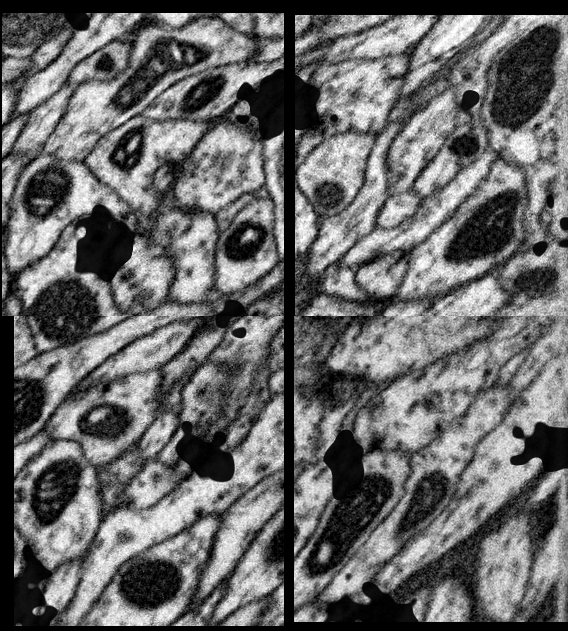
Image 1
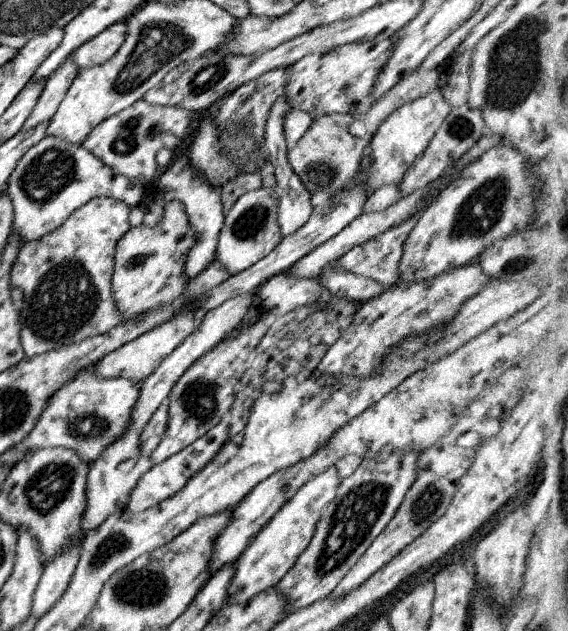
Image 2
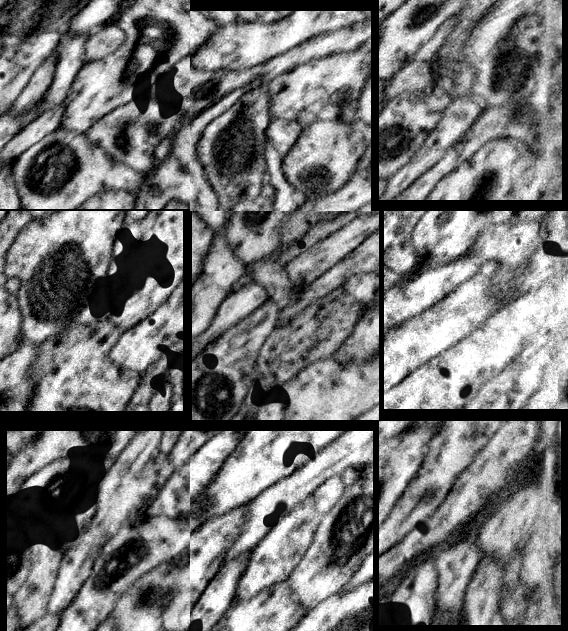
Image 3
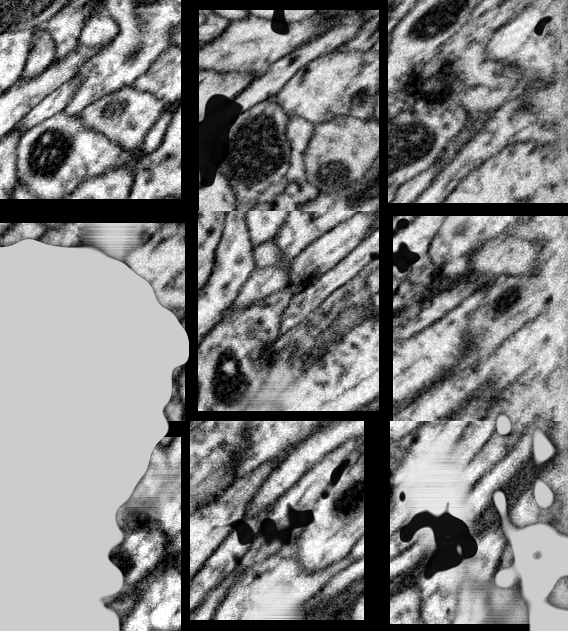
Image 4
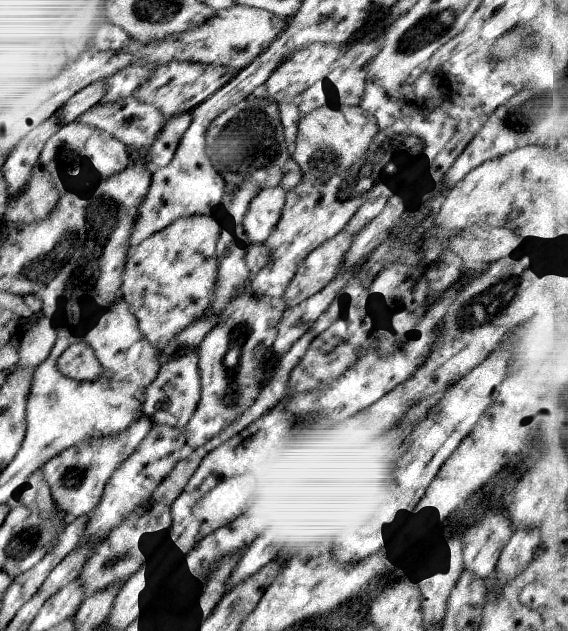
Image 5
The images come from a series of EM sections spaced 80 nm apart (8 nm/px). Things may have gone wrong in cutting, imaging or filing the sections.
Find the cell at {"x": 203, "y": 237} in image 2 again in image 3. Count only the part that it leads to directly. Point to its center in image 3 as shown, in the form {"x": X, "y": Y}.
{"x": 189, "y": 175}

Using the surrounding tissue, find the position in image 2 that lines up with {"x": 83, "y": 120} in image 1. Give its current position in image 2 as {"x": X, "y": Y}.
{"x": 82, "y": 107}

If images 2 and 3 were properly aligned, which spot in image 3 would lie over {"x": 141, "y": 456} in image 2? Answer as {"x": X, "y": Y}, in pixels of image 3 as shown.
{"x": 148, "y": 466}

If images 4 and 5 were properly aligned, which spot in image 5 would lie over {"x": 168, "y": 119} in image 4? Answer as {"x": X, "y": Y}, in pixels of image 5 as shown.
{"x": 176, "y": 131}

